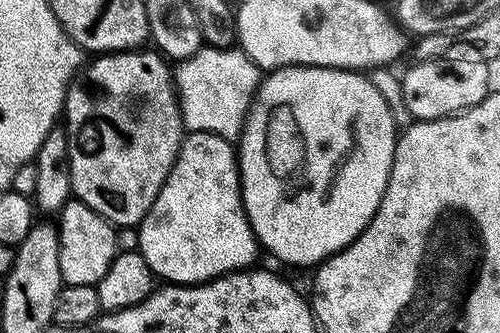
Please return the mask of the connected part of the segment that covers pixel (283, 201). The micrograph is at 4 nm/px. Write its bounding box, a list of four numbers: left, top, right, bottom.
[237,65,397,267]

